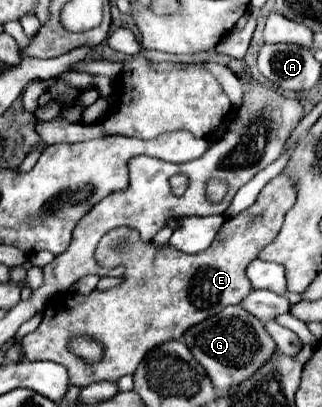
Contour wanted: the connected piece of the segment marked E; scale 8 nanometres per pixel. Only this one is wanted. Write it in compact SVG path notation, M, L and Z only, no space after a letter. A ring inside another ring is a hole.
M280 173L260 191L254 205L236 217L226 219L214 243L196 255L174 251L170 245L158 249L152 243L146 243L146 247L142 247L142 243L138 243L138 235L134 235L134 231L126 231L126 227L112 231L110 239L112 235L126 235L128 241L124 283L108 291L94 289L88 295L58 293L52 297L42 313L38 329L28 333L20 343L24 357L62 363L68 369L70 385L78 387L98 381L118 381L124 375L132 375L154 347L180 339L190 327L220 313L224 307L242 303L242 299L252 291L252 283L246 277L248 263L254 261L258 251L278 235L284 215L294 201L294 183L288 175ZM80 335L94 339L108 349L102 355L102 361L86 363L78 355L70 353L68 341Z

